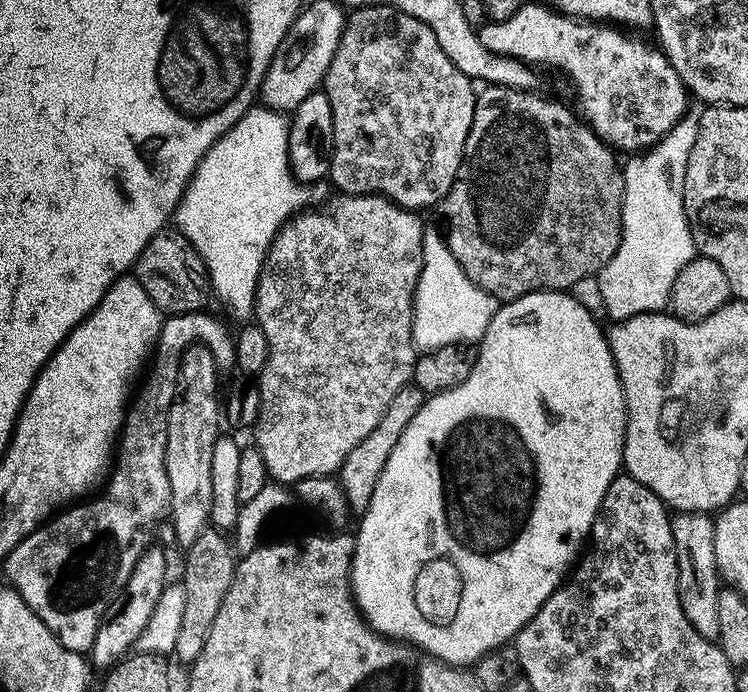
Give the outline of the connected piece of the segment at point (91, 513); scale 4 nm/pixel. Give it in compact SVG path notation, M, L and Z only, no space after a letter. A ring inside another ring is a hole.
M201 310L198 312L187 312L181 316L168 316L160 325L160 336L156 339L154 345L154 355L150 360L150 367L147 369L146 375L143 377L142 383L135 389L134 395L130 400L130 407L125 411L124 422L120 429L118 437L118 451L114 456L114 467L111 469L110 475L107 477L106 483L103 485L101 494L97 500L89 499L87 502L77 503L75 506L68 506L63 509L59 514L53 515L51 519L35 528L31 534L25 538L22 542L18 542L18 546L14 546L14 550L6 559L3 561L4 572L3 575L6 577L12 589L23 598L26 602L26 606L30 606L30 610L34 610L34 614L38 618L42 618L42 622L46 625L49 630L54 633L58 638L58 642L62 642L62 646L66 646L66 650L74 650L81 654L87 653L91 649L92 643L94 642L94 634L98 630L100 625L100 619L103 618L104 612L108 607L111 606L112 601L119 596L120 591L126 586L126 582L130 578L130 574L134 570L134 566L138 562L138 558L144 553L145 548L149 547L153 543L152 531L156 528L156 523L160 520L160 515L165 515L168 512L168 499L170 498L170 482L166 478L166 466L164 465L164 447L166 446L166 418L168 417L168 411L172 405L172 398L176 395L178 387L178 379L180 377L180 359L186 355L189 351L188 348L191 344L201 344L201 349L206 350L207 355L213 356L216 360L217 369L224 370L224 368L232 368L236 362L236 342L233 333L228 333L228 328L219 320L216 316L207 316L207 311Z

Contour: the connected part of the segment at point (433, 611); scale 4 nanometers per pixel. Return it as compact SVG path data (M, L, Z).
M564 290L555 292L531 292L517 300L509 300L501 303L496 312L492 315L492 321L488 323L488 329L478 344L476 354L476 365L474 370L470 370L470 378L462 382L462 386L454 386L454 390L440 392L436 396L428 396L424 405L414 414L414 422L406 426L402 438L398 438L398 446L390 450L390 458L386 458L386 466L378 478L378 486L374 486L374 498L370 498L370 506L359 517L360 529L355 529L356 549L352 555L352 571L350 573L350 591L352 599L364 621L373 632L385 637L391 638L396 642L407 642L411 647L437 659L445 666L472 666L483 656L495 653L501 646L507 645L538 614L538 610L550 598L550 594L560 587L562 581L569 575L582 545L589 539L592 531L592 523L598 514L598 506L614 478L621 475L624 462L624 435L626 434L626 402L624 401L624 391L620 385L620 379L616 373L616 363L612 357L612 351L608 345L608 337L605 329L596 325L594 317L588 313L588 308L580 300L575 300L572 294Z

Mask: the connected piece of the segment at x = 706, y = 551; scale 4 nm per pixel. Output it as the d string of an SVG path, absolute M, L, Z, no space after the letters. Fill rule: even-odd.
M676 512L672 516L674 550L678 558L678 590L682 610L702 634L704 640L715 641L720 635L718 630L718 594L722 587L720 573L716 570L714 558L714 520L703 512Z

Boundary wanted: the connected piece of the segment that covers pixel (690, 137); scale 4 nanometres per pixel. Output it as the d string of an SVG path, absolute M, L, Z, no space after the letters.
M689 110L683 120L679 120L658 143L651 148L633 155L627 165L623 165L624 205L622 206L622 238L614 258L606 262L598 274L600 280L600 300L608 311L609 321L625 320L638 314L659 312L669 307L668 299L674 286L674 278L697 255L696 244L692 241L692 231L684 213L684 179L690 150L700 129L700 112Z

